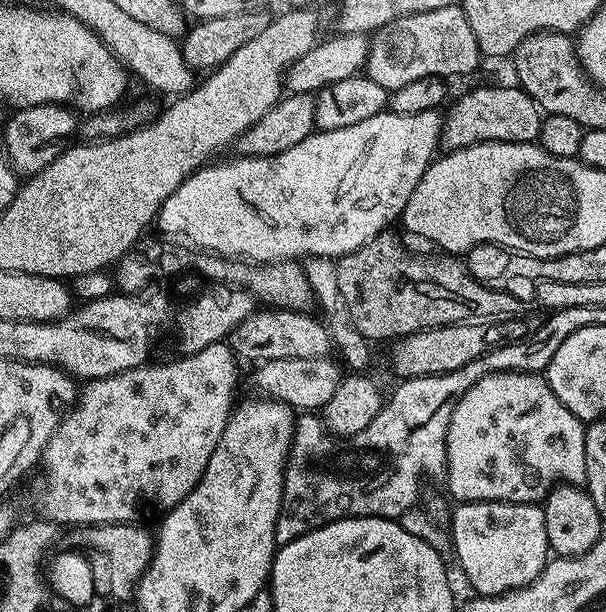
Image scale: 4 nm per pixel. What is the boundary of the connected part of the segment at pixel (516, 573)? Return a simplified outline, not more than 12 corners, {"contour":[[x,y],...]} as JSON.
{"contour":[[463,502],[450,544],[482,596],[550,559],[540,504]]}

